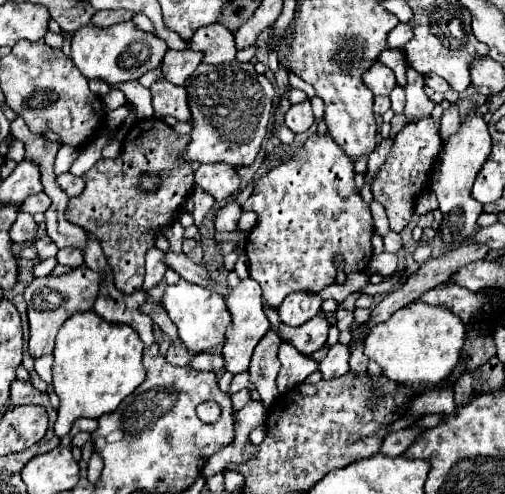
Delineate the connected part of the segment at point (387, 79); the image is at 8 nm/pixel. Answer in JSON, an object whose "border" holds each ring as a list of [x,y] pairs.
{"border":[[[375,62],[363,76],[367,88],[373,92],[373,94],[381,94],[381,96],[389,96],[391,90],[397,86],[397,80],[395,80],[395,74],[391,68],[387,68],[385,64],[381,62]]]}

